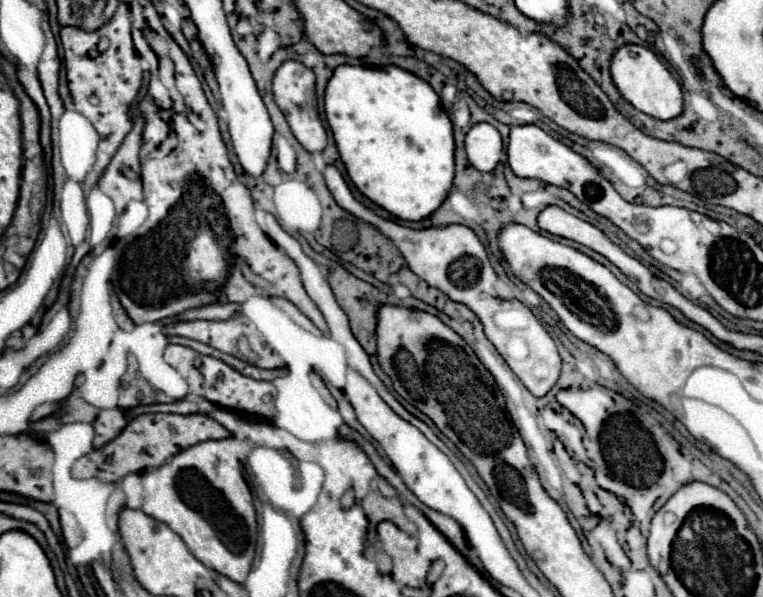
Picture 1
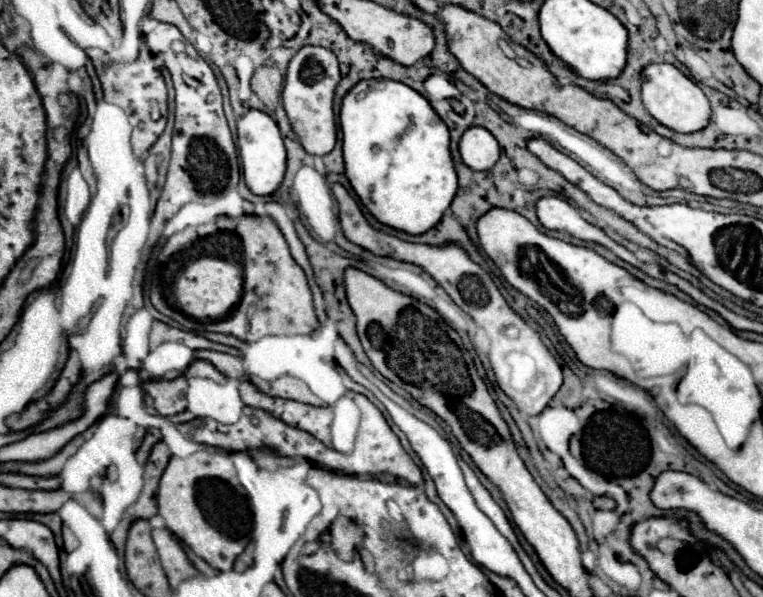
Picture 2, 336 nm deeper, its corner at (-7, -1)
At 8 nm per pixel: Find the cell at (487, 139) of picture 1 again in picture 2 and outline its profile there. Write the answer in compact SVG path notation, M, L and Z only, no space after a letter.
M480 126L468 128L460 138L460 156L462 162L472 170L490 170L500 158L500 146L488 130Z

